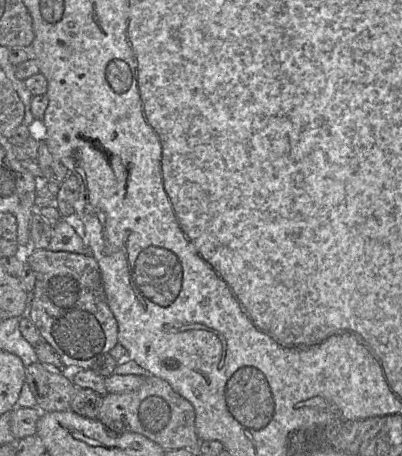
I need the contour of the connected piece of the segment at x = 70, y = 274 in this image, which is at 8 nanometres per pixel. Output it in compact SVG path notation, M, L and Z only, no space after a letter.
M39 249L27 255L25 262L36 275L34 298L29 319L38 329L42 339L59 355L63 369L92 369L94 363L118 343L118 323L107 303L99 265L88 254Z

